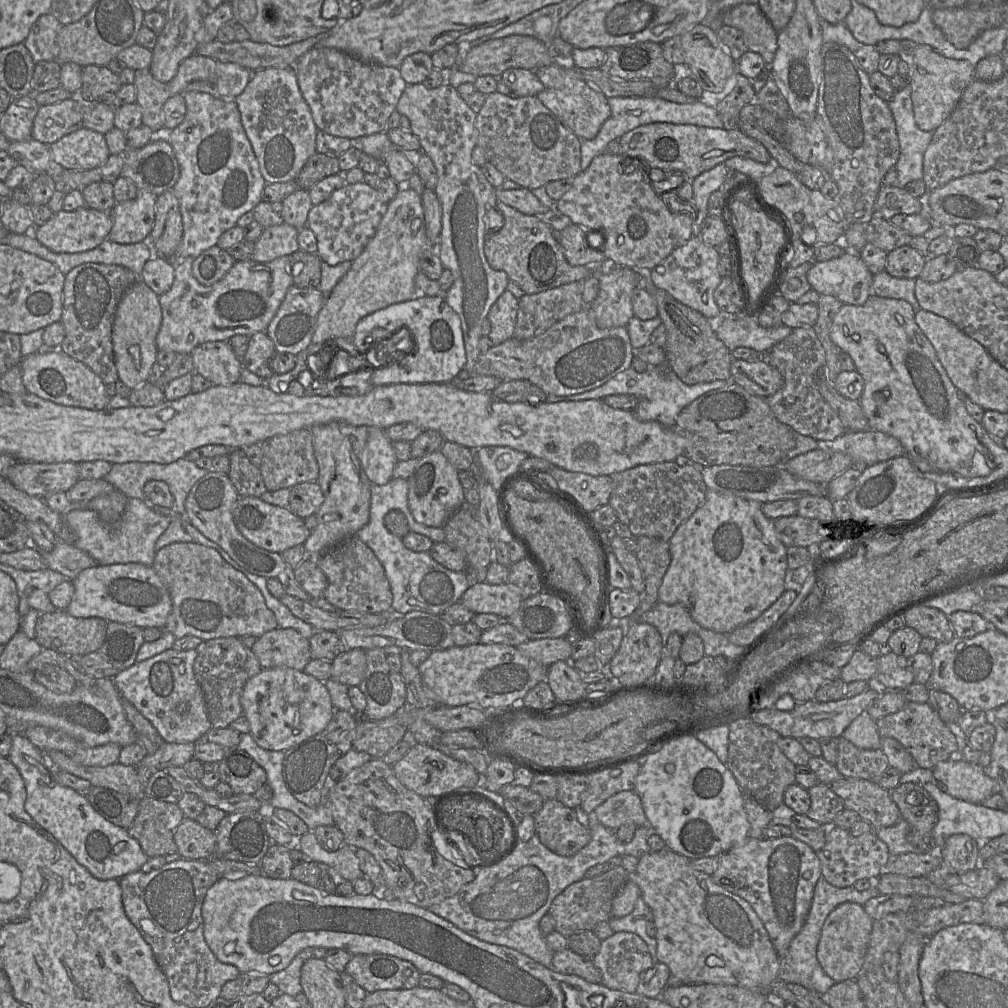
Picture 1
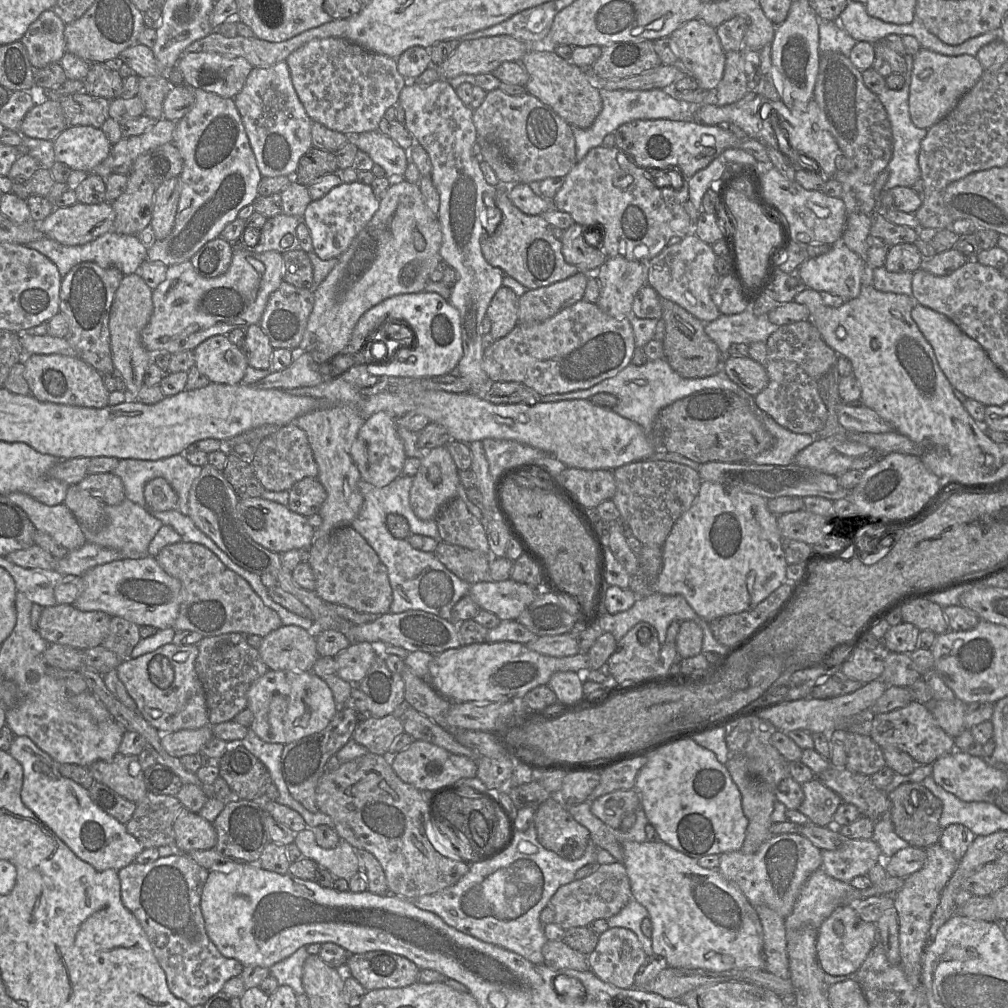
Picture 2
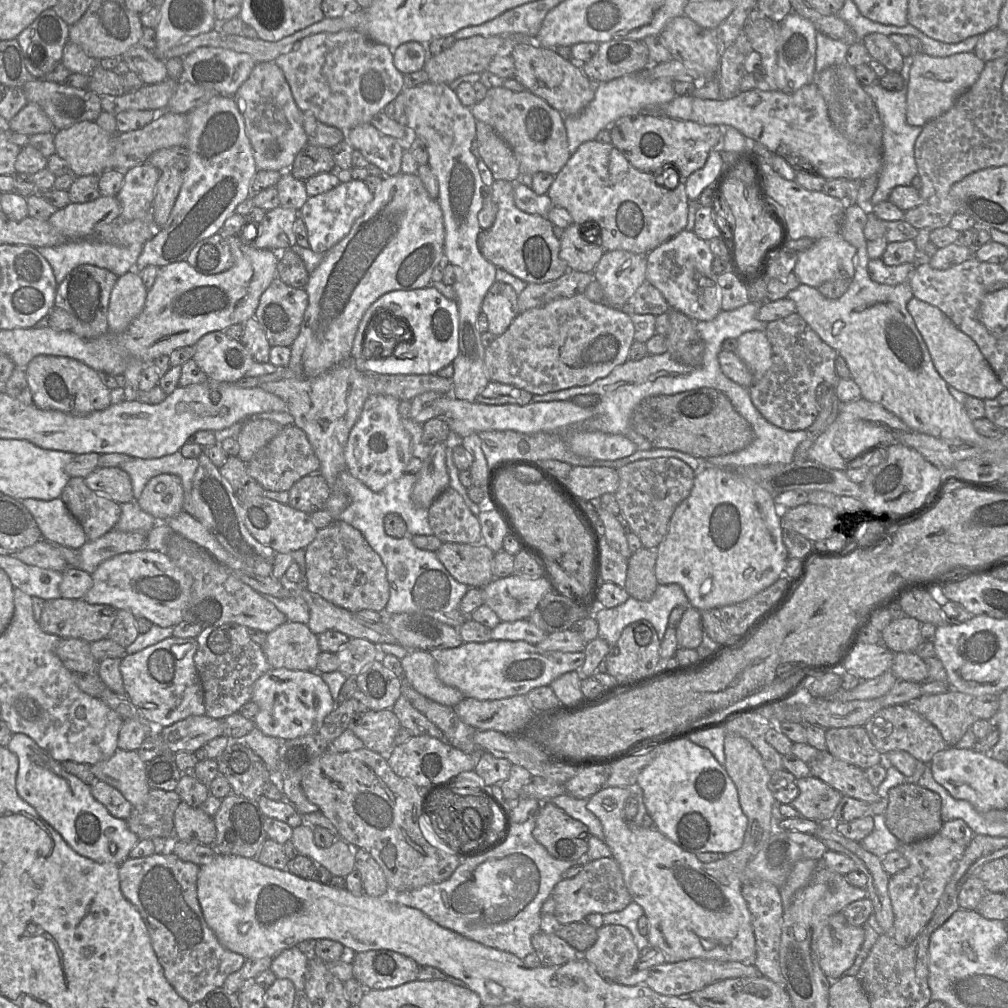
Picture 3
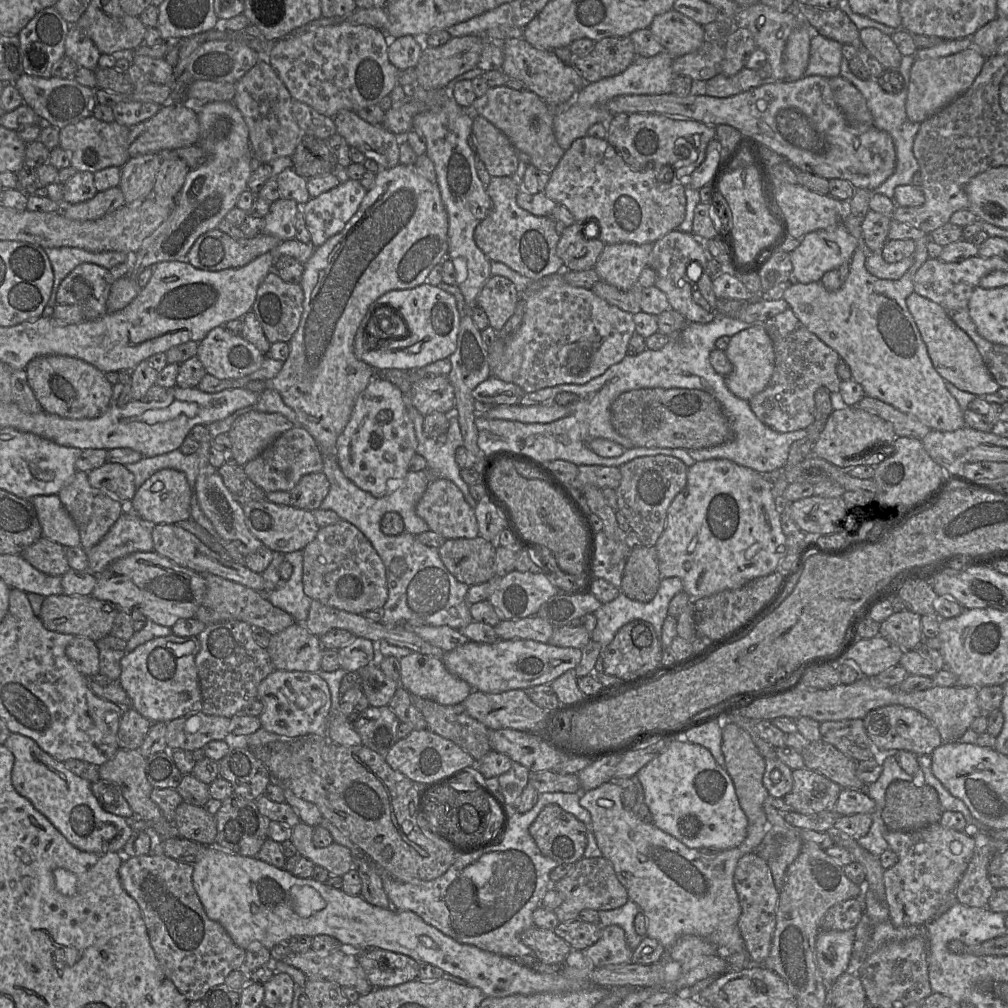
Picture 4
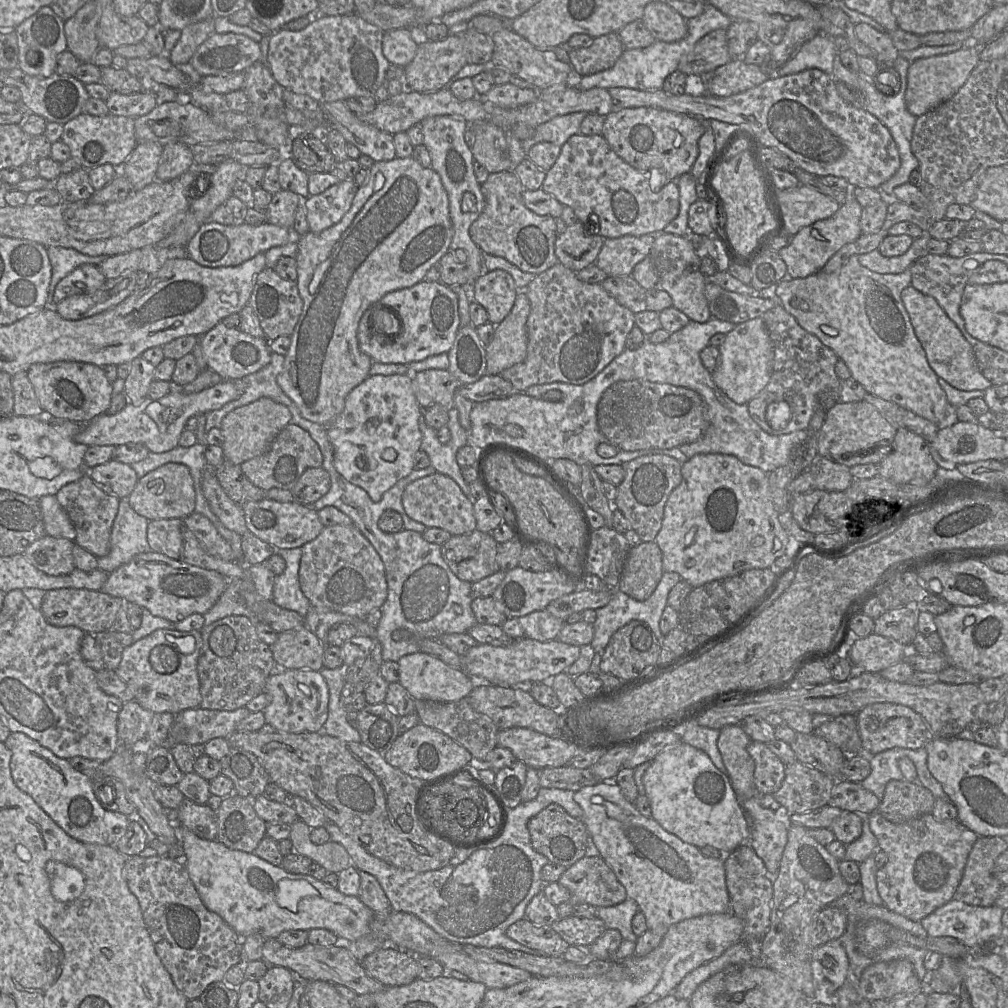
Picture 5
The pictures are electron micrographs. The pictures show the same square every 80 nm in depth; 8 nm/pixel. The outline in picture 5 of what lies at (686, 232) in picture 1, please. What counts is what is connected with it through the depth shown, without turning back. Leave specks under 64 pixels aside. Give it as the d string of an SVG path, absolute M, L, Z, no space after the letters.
M576 134L561 147L553 166L545 171L541 189L569 206L578 222L603 238L659 234L673 221L680 208L677 180L659 191L650 188L651 173L633 168L620 158L602 135Z

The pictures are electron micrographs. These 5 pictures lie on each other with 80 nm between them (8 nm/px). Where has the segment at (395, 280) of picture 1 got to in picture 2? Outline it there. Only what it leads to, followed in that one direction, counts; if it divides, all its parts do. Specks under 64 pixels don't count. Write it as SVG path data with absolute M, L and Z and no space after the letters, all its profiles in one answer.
M397 179L392 181L386 195L380 200L380 206L378 211L374 214L369 223L353 239L348 249L342 255L340 255L339 258L337 258L335 266L329 272L327 277L313 290L315 299L314 306L309 316L305 333L297 351L310 353L313 357L313 360L317 364L323 364L332 360L336 355L341 353L349 344L353 330L356 324L358 323L358 320L370 308L392 296L396 296L399 294L418 293L424 291L427 282L430 280L430 273L438 263L438 260L442 260L439 256L441 243L442 230L440 221L438 219L438 216L432 214L424 203L424 199L419 185L410 183L405 179Z

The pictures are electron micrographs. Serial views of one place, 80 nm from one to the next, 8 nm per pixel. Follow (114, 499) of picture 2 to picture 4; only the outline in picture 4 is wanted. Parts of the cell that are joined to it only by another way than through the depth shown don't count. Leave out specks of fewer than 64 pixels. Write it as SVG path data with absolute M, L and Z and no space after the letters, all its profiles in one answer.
M104 463L88 472L88 480L92 487L112 495L122 503L131 503L137 490L134 475L120 463Z

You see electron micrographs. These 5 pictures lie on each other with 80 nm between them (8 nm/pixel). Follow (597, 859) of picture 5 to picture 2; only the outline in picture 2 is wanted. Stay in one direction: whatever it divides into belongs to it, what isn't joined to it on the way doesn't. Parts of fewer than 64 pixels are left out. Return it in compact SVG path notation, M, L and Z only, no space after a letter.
M622 862L602 864L592 874L560 886L549 901L554 910L554 922L562 929L589 926L597 919L608 919L632 899L630 882Z

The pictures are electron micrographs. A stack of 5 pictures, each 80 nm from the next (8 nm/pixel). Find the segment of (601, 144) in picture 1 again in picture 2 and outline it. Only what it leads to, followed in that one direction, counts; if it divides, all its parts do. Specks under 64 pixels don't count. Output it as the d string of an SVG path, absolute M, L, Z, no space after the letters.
M599 89L603 108L593 125L587 129L572 128L575 138L576 161L581 161L592 148L599 147L608 134L614 133L621 125L635 120L669 119L672 121L693 121L700 105L677 100L670 90L605 90Z

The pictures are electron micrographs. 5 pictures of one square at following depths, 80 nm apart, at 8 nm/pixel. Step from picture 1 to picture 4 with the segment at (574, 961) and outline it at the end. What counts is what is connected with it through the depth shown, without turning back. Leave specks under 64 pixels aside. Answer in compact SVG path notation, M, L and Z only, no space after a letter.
M533 925L520 935L521 941L531 948L536 961L551 966L563 966L572 947L553 930Z

